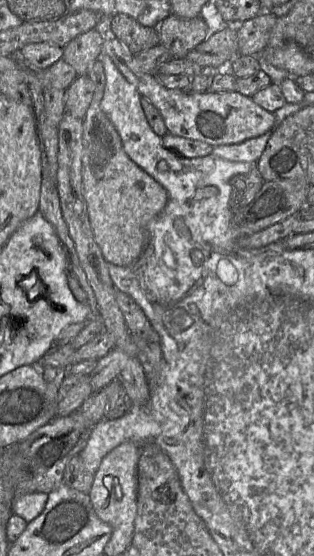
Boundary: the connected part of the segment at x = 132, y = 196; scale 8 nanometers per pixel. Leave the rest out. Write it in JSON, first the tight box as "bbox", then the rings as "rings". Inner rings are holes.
{"bbox":[83,60,168,266],"rings":[[[101,60],[93,63],[87,75],[95,86],[95,92],[83,119],[83,196],[94,239],[106,262],[128,266],[141,255],[147,240],[148,225],[163,211],[168,194],[162,185],[130,159],[114,124],[101,109],[106,84]]]}

